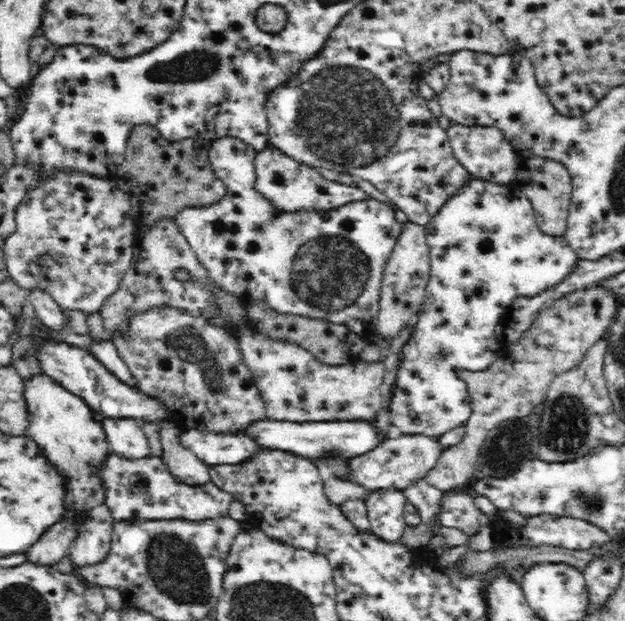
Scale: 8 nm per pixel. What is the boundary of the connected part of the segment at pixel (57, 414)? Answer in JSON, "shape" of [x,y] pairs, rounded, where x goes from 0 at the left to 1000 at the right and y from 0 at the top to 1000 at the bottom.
{"shape":[[[78,605],[38,610],[38,620],[46,660],[43,700],[104,775],[99,836],[122,839],[122,860],[109,884],[110,903],[126,919],[165,907],[178,887],[181,849],[187,841],[168,808],[171,789],[162,765],[162,752],[179,729],[168,689],[162,678],[150,675],[154,665],[139,649]]]}

